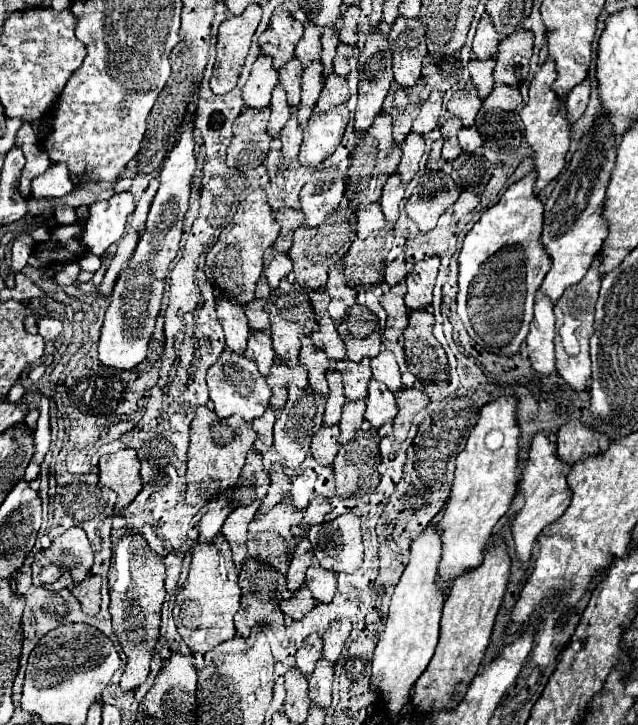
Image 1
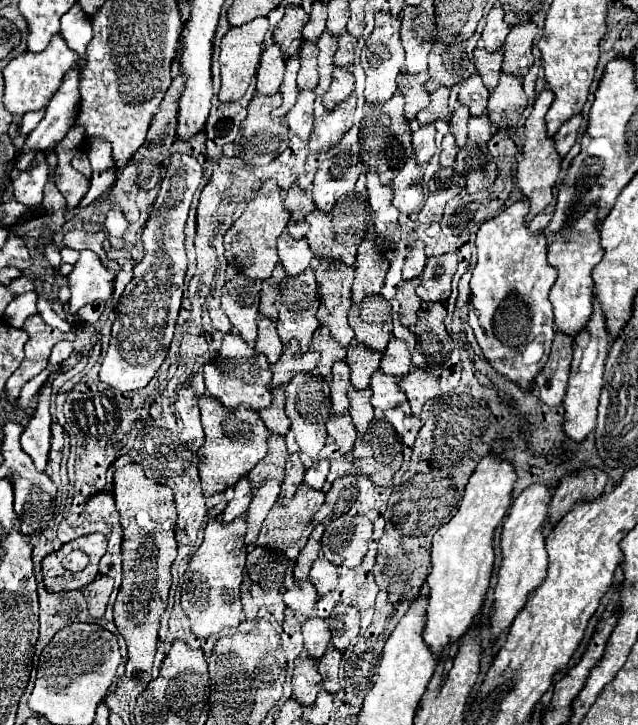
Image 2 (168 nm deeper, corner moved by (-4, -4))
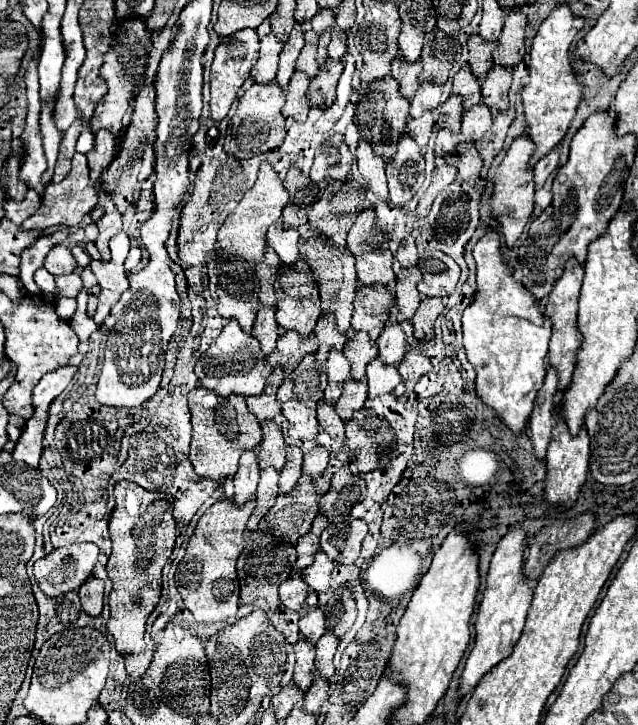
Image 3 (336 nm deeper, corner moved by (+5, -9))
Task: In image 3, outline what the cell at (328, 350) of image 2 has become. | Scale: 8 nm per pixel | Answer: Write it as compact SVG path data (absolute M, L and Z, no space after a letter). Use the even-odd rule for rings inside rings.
M322 314L318 318L316 328L314 328L314 336L318 340L318 352L314 354L318 366L324 366L330 350L342 350L342 346L346 342L346 334L340 334L336 330L332 314Z

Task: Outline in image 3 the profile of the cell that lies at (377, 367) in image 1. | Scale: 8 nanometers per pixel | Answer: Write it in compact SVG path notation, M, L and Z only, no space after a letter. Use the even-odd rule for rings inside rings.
M390 326L378 338L378 356L390 366L398 366L406 354L406 336L402 328Z

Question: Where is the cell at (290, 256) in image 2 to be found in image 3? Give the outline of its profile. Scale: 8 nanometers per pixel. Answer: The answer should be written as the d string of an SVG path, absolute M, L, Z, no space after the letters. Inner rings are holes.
M280 220L268 228L266 242L280 256L280 260L284 264L288 264L288 266L296 264L296 260L300 258L300 250L298 250L298 230L294 230L294 228L284 230Z

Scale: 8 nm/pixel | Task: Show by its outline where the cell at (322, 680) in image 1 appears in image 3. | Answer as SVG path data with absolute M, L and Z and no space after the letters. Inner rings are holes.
M324 634L316 644L316 668L318 668L320 676L326 680L332 678L332 674L334 674L332 658L336 654L336 646L338 646L338 638L332 634Z

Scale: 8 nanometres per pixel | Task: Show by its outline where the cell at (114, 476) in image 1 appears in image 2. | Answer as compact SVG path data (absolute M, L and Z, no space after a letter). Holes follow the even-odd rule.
M131 463L115 471L113 497L123 527L123 585L119 589L113 615L129 649L129 661L125 665L127 675L135 675L137 671L151 671L155 657L159 619L167 607L167 593L171 587L169 567L177 557L177 507L175 493L169 487L147 479L139 463Z

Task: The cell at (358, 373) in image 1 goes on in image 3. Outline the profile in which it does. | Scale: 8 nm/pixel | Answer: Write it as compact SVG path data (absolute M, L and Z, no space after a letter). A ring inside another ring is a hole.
M356 332L344 344L344 356L350 362L350 374L356 380L364 380L364 368L378 356L378 346L370 342L366 332Z

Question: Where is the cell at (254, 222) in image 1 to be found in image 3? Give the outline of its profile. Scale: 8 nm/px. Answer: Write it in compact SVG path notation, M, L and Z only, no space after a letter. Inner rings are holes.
M264 162L260 166L260 174L258 174L258 180L252 186L252 190L248 190L244 194L240 204L234 208L234 212L228 214L226 222L220 226L218 244L226 252L236 254L236 256L244 258L246 262L252 262L252 264L262 262L264 260L264 248L266 248L266 230L282 216L282 210L286 206L288 206L288 192L284 190L282 180L272 170L272 166Z

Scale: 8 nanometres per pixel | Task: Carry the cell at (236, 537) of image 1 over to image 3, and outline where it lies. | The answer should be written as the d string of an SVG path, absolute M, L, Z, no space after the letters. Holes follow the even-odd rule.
M266 468L260 472L260 482L256 490L256 508L246 524L246 532L254 532L258 522L266 516L266 512L274 506L274 500L278 496L278 472L272 468Z

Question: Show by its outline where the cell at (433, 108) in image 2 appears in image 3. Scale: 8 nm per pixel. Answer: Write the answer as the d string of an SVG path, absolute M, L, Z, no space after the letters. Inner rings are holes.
M430 82L420 84L416 96L414 96L412 102L410 102L410 116L412 116L412 118L418 118L418 116L424 114L426 110L434 110L434 108L440 104L440 96L442 96L440 86L430 84Z

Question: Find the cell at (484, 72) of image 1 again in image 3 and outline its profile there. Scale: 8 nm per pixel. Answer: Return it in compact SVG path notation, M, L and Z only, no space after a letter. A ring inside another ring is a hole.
M470 36L468 38L468 50L470 50L470 70L478 80L484 80L484 74L494 66L492 62L492 52L496 50L496 42L484 42L480 36Z

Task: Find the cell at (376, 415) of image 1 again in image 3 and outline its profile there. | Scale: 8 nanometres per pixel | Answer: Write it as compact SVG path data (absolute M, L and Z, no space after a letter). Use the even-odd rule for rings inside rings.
M374 358L366 366L366 378L368 378L368 398L370 400L390 394L400 382L398 368L384 364L380 358Z

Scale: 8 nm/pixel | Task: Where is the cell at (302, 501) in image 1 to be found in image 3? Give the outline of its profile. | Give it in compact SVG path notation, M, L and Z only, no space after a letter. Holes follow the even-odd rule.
M316 446L312 452L308 452L308 454L304 456L302 472L304 472L304 474L310 474L310 476L316 476L316 474L322 474L322 472L324 472L326 464L328 464L328 450Z

